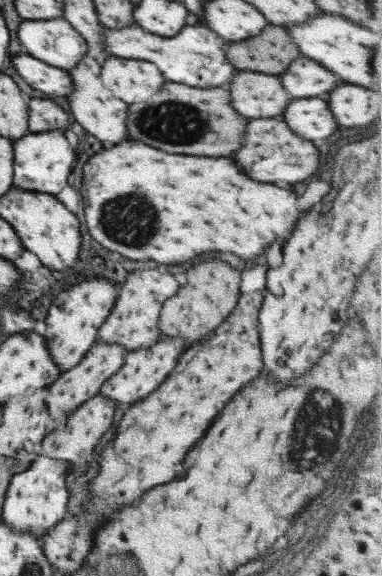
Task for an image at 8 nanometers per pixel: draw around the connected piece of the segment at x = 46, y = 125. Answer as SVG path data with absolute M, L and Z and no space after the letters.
M32 97L27 102L27 127L30 133L62 131L68 128L68 114L54 99Z

